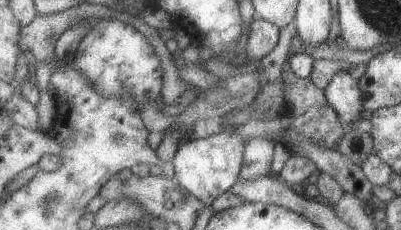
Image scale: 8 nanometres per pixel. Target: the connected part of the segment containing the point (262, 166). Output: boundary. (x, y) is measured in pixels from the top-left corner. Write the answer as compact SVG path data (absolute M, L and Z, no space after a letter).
M244 137L242 168L238 179L244 182L269 175L274 146L274 142L270 139Z

